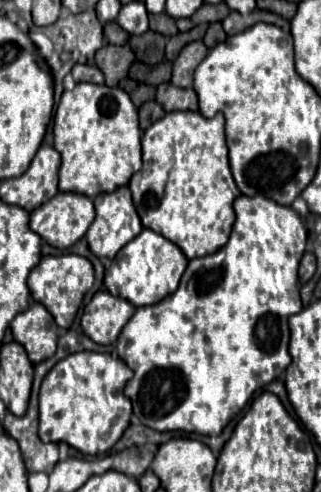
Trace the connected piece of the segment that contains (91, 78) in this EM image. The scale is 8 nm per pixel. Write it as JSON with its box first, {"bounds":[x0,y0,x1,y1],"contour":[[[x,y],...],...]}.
{"bounds":[72,65,104,83],"contour":[[[74,65],[72,67],[72,77],[76,83],[80,81],[88,81],[88,83],[104,83],[104,77],[100,73],[98,67],[90,67],[90,65]]]}

